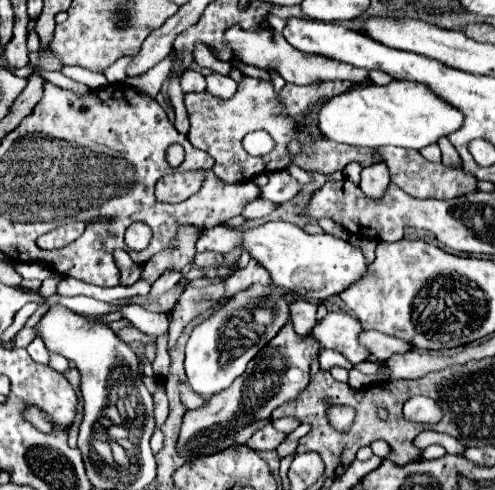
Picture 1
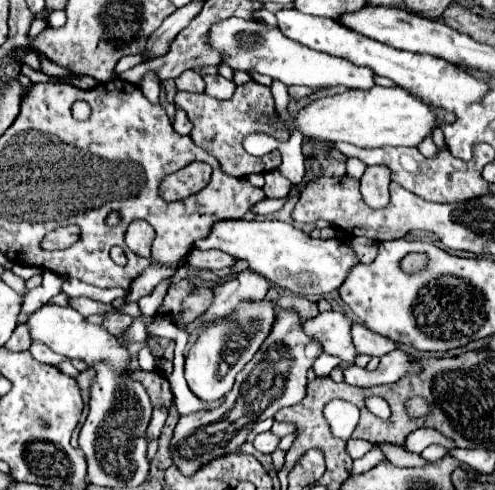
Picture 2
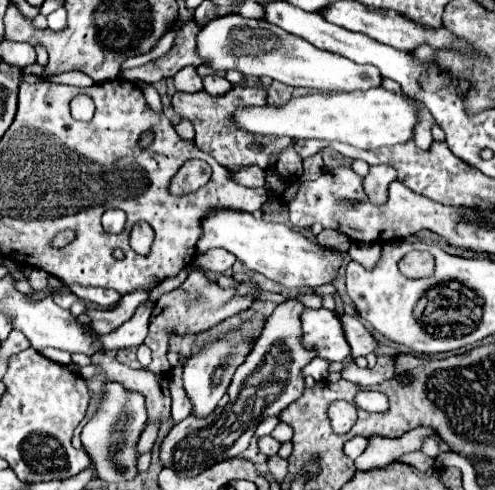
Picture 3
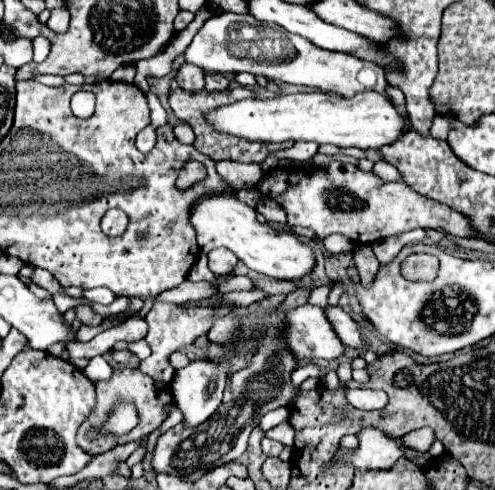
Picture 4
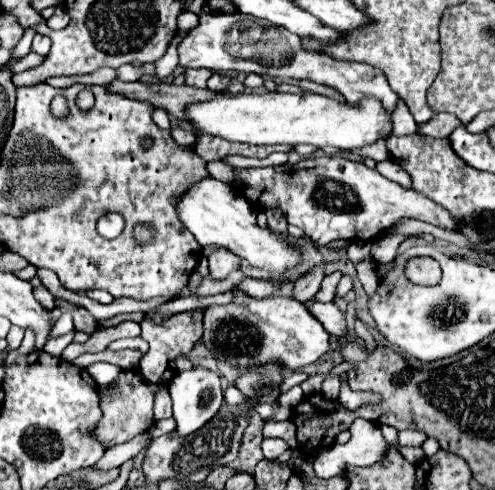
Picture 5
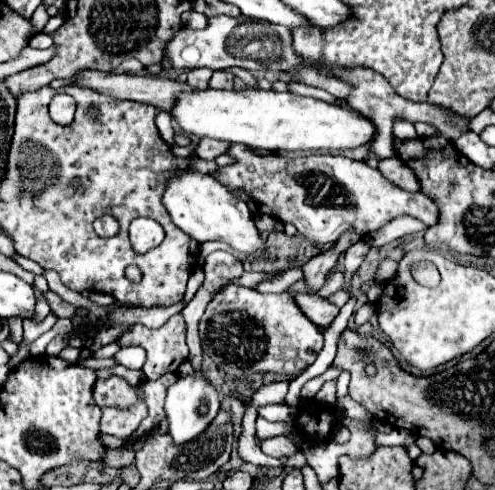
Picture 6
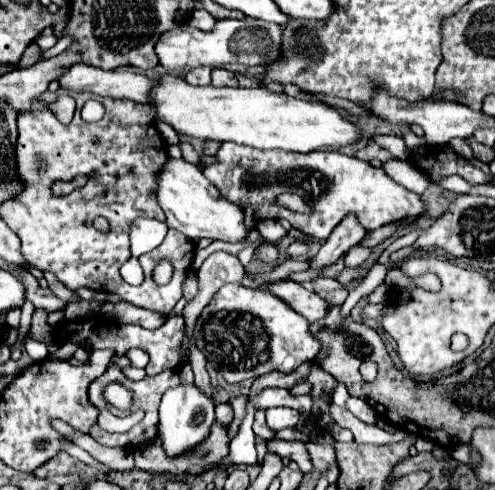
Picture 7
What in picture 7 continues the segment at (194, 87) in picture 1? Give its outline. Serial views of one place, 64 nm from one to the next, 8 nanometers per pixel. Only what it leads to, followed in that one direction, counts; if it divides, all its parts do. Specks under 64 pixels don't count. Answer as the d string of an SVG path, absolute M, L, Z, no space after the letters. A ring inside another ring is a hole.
M192 68L186 72L186 82L192 86L208 86L210 84L210 68Z

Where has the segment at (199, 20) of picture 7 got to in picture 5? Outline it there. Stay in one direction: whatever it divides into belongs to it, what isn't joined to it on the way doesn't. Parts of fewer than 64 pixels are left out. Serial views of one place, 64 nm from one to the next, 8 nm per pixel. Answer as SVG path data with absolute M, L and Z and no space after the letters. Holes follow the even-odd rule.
M182 12L178 16L178 30L190 30L198 26L198 16L192 12Z

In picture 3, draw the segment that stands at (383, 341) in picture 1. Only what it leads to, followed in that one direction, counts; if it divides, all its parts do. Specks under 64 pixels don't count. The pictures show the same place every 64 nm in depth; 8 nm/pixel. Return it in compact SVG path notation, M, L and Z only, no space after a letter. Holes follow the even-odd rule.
M340 314L340 320L344 324L344 330L346 330L346 336L348 336L348 344L352 348L352 358L368 356L370 352L378 350L378 340L372 336L370 330L366 330L362 326L362 322L358 318L348 316L348 314Z

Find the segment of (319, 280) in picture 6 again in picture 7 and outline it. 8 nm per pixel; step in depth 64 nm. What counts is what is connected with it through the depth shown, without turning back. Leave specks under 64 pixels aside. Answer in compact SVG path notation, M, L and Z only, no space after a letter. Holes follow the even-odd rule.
M346 216L340 222L340 228L334 228L332 236L322 244L320 252L308 260L312 270L322 270L326 266L332 266L338 262L338 258L350 250L352 246L356 246L362 238L366 236L364 228L360 228L360 224L356 224L356 220L352 220L352 216Z

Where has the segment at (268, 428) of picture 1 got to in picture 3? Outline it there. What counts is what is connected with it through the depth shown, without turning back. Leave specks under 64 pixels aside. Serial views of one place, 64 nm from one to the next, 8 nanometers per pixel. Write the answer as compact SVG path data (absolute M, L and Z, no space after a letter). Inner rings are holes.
M262 436L262 438L258 438L258 448L266 456L274 456L278 452L278 448L280 448L280 442L274 440L272 436Z

